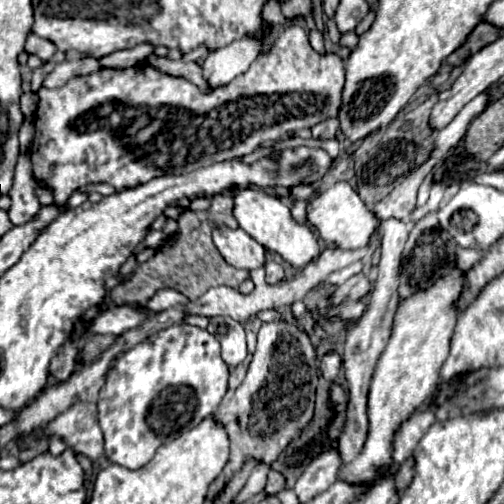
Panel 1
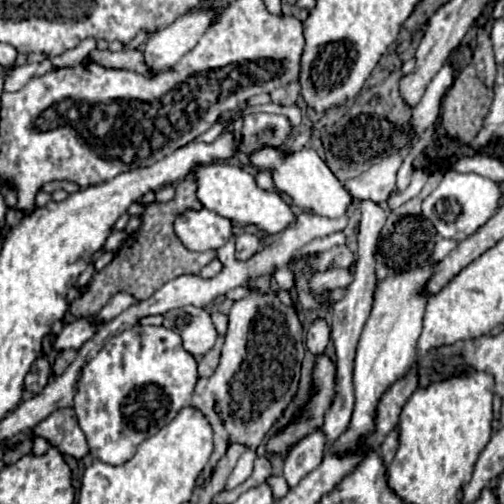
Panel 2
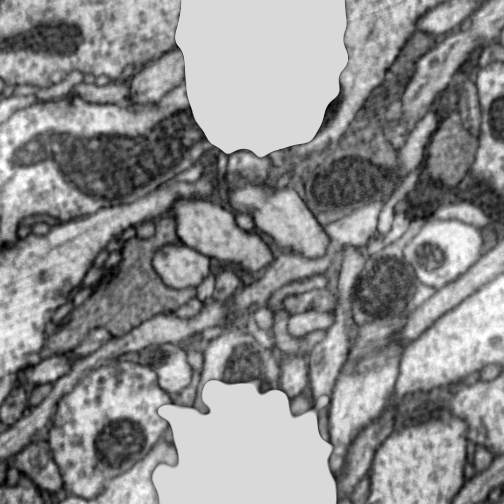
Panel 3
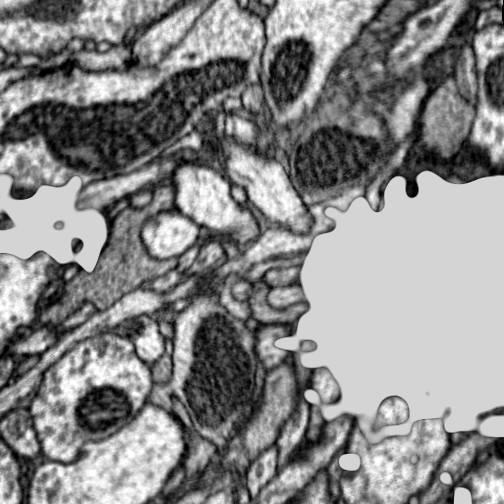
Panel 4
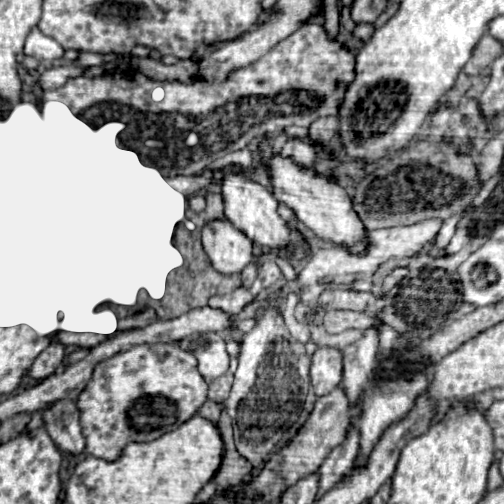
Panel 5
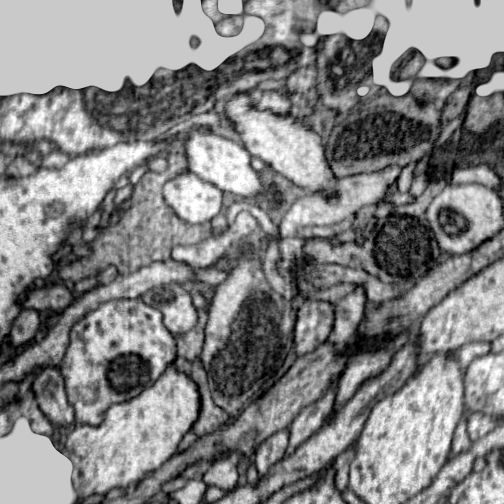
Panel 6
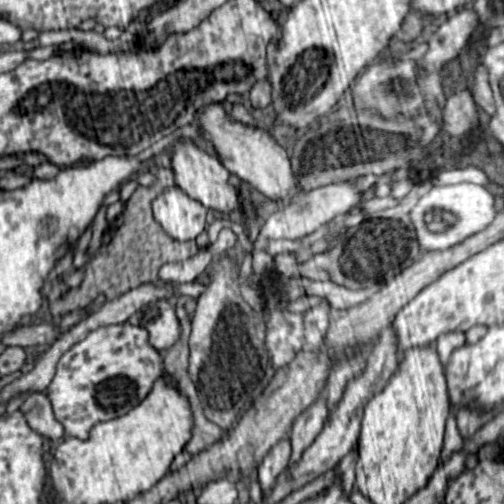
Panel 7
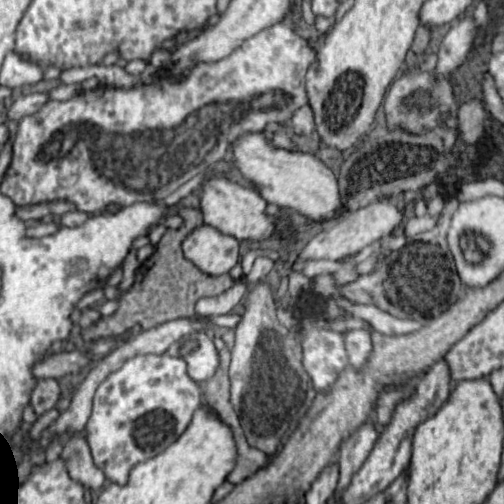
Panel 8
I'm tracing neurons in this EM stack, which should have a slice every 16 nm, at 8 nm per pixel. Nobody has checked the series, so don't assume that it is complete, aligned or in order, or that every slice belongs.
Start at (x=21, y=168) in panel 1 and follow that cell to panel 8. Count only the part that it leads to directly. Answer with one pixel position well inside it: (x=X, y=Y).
(x=42, y=278)

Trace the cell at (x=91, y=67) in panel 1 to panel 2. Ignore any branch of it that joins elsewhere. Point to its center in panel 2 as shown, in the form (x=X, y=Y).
(x=22, y=76)

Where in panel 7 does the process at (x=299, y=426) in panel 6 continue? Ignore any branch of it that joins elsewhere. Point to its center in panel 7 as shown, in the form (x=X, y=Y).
(x=312, y=423)

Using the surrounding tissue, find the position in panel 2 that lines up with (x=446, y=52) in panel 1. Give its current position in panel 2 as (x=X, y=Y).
(x=402, y=17)

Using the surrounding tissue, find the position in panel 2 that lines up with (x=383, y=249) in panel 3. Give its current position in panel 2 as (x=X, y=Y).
(x=403, y=205)

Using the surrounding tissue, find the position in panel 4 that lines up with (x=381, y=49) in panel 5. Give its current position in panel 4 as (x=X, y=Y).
(x=283, y=13)

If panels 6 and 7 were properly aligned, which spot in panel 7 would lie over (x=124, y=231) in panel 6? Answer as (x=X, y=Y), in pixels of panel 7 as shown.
(x=114, y=252)

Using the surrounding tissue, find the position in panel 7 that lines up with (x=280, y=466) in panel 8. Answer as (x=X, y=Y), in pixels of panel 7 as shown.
(x=234, y=440)

